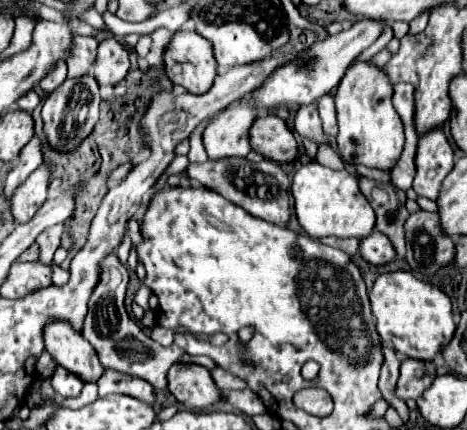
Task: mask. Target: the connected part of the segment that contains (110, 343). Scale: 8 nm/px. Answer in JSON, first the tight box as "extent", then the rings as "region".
{"extent":[83,252,217,388],"region":[[[115,252],[107,254],[101,262],[99,282],[89,298],[89,304],[87,304],[89,310],[87,310],[85,326],[83,326],[83,338],[89,340],[91,346],[97,350],[103,368],[115,368],[117,372],[129,372],[131,376],[141,376],[143,380],[149,380],[149,384],[153,384],[155,388],[165,388],[167,370],[179,362],[195,362],[199,366],[205,366],[207,370],[217,368],[217,364],[207,356],[193,358],[185,354],[181,348],[177,348],[175,344],[171,344],[169,348],[163,348],[157,342],[153,342],[143,332],[143,328],[137,322],[133,322],[129,314],[125,312],[123,300],[125,300],[127,282],[129,282],[127,268],[119,262]]]}

